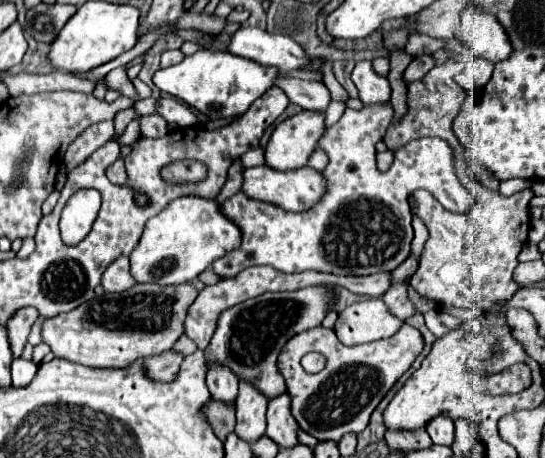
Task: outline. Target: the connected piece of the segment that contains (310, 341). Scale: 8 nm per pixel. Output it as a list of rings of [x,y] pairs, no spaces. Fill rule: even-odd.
[[[403,324],[403,328],[387,338],[371,344],[343,346],[335,332],[323,326],[315,326],[293,336],[281,350],[277,368],[285,378],[287,394],[291,396],[291,414],[299,428],[319,442],[337,442],[349,432],[363,432],[369,424],[369,416],[389,388],[411,368],[413,360],[421,354],[425,342],[417,328]],[[307,352],[321,352],[327,358],[325,370],[319,374],[307,374],[299,360]]]

